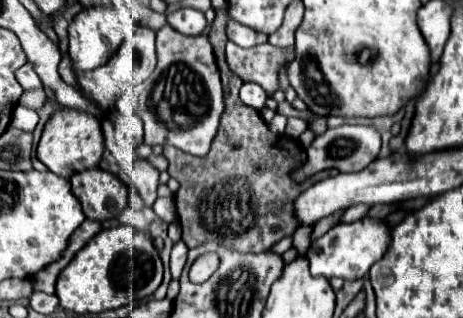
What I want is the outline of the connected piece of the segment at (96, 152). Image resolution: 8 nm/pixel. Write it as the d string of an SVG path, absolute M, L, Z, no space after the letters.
M61 106L55 110L55 114L47 120L43 128L43 136L37 148L37 158L57 176L69 178L79 170L99 166L103 150L105 150L105 144L103 144L103 130L101 130L99 118L93 116L91 112L71 110Z

